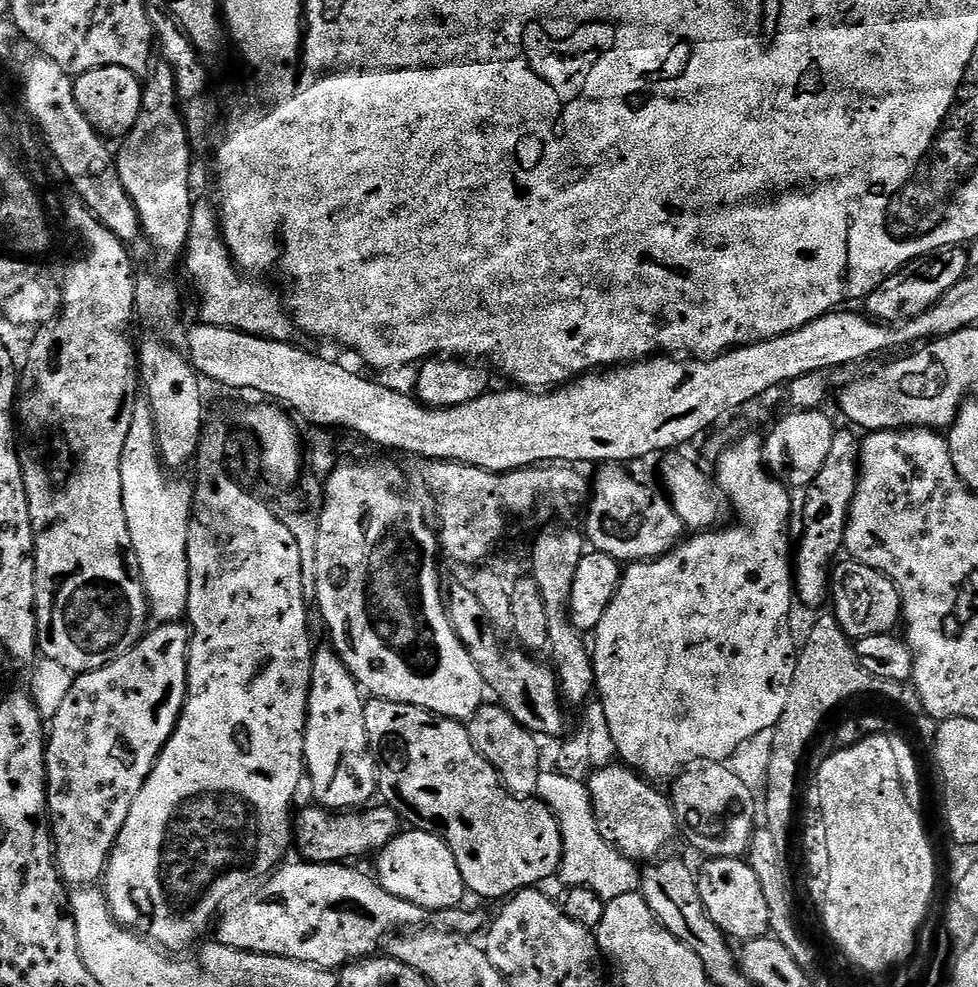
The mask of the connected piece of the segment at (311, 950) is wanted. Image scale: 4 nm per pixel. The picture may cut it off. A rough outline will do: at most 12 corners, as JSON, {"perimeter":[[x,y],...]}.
{"perimeter":[[296,858],[214,936],[339,970],[430,913]]}

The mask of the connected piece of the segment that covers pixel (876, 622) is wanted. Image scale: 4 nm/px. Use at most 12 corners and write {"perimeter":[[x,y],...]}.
{"perimeter":[[848,562],[830,608],[853,641],[887,636],[902,620],[889,576]]}

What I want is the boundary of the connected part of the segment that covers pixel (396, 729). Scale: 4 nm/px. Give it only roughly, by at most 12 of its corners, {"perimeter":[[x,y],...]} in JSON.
{"perimeter":[[369,699],[387,807],[442,837],[469,893],[543,885],[564,831],[467,723]]}

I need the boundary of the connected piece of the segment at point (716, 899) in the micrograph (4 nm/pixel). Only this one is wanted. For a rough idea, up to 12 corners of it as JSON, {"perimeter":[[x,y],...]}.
{"perimeter":[[739,856],[703,861],[706,914],[733,941],[763,940],[770,906]]}

